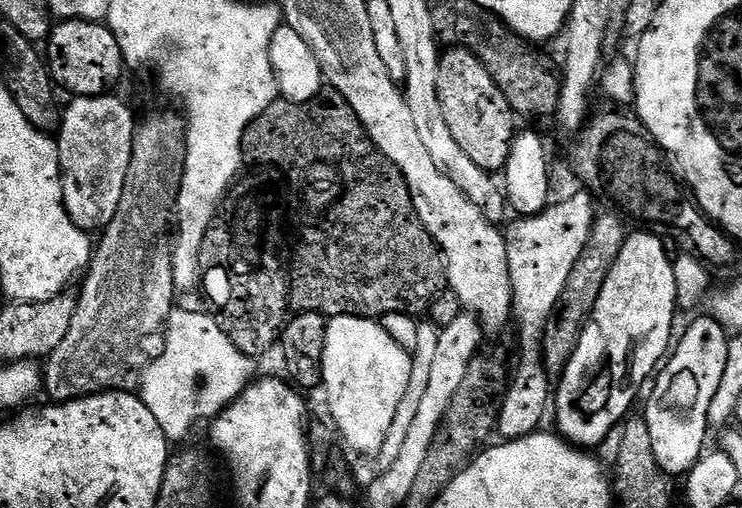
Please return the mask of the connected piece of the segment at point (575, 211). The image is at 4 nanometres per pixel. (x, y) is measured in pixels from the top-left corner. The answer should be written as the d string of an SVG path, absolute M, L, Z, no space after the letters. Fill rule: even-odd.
M579 190L573 196L565 200L549 203L544 211L537 216L525 216L516 218L509 228L503 229L506 242L506 262L510 270L510 286L512 287L512 312L514 315L514 328L520 331L520 365L516 373L511 373L506 384L506 391L502 396L502 403L498 408L496 426L499 435L504 440L517 440L523 436L529 436L531 432L541 431L544 415L549 415L550 401L554 396L554 384L547 370L544 368L544 335L546 334L546 322L570 278L570 270L582 258L586 246L590 242L592 223L596 220L598 209L595 208L593 197L587 191Z

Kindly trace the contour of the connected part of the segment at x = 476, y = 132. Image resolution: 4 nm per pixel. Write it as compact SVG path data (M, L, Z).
M449 47L441 55L438 66L438 102L442 106L442 118L446 118L450 134L454 134L454 142L462 146L462 151L470 157L470 162L474 162L474 166L478 166L486 173L496 174L508 165L512 142L518 132L517 117L510 102L503 96L502 90L486 72L486 67L468 48Z

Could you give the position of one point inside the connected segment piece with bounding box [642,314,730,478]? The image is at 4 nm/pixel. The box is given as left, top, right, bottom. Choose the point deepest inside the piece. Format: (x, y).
(677, 407)

